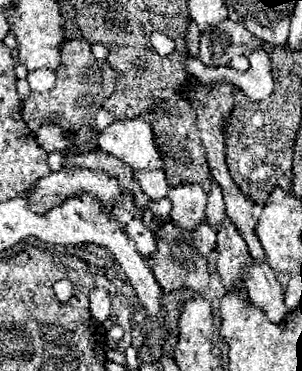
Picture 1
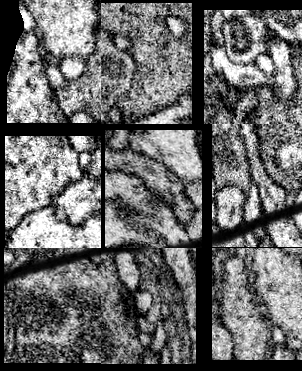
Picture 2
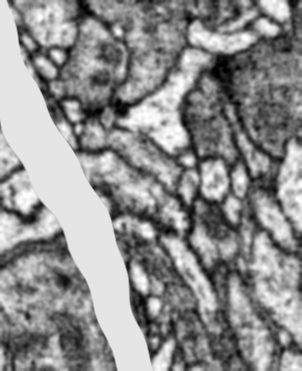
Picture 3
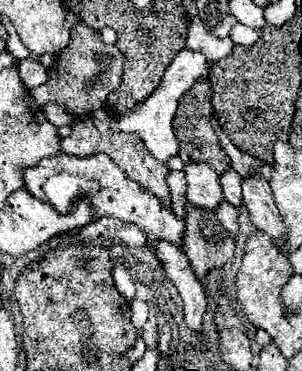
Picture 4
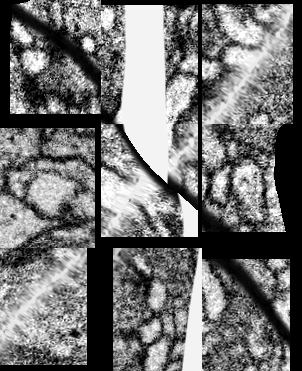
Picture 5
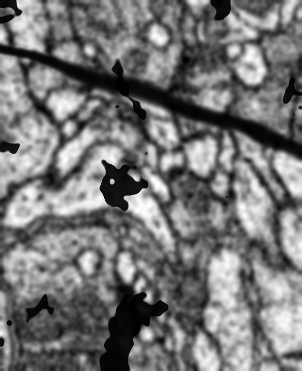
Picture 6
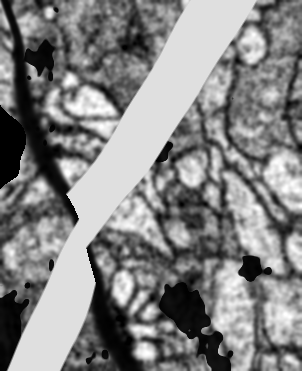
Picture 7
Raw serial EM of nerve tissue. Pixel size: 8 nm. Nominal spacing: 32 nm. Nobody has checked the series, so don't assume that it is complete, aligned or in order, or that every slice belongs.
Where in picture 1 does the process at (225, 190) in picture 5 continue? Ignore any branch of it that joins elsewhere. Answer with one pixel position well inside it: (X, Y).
(214, 211)

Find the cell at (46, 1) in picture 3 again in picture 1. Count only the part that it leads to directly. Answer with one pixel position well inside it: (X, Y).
(38, 23)

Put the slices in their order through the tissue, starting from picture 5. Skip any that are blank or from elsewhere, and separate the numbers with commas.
5, 4, 3, 2, 1, 6, 7

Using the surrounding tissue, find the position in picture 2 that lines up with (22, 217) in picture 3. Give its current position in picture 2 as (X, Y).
(73, 229)

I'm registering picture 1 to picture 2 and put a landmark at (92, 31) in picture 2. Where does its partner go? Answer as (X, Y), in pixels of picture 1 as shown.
(61, 46)

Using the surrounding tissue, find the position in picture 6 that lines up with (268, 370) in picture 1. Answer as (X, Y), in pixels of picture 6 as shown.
(297, 324)

